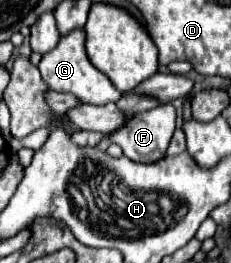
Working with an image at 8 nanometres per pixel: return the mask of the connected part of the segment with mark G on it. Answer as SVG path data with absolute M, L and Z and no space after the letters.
M76 29L76 31L68 33L68 37L62 37L60 43L56 45L56 49L52 49L48 55L42 57L38 69L40 69L42 77L44 77L44 83L52 91L72 93L74 97L80 97L80 103L106 105L110 101L118 101L122 97L122 93L116 91L116 87L112 85L112 81L90 63L90 59L86 57L84 39L86 39L84 29Z

